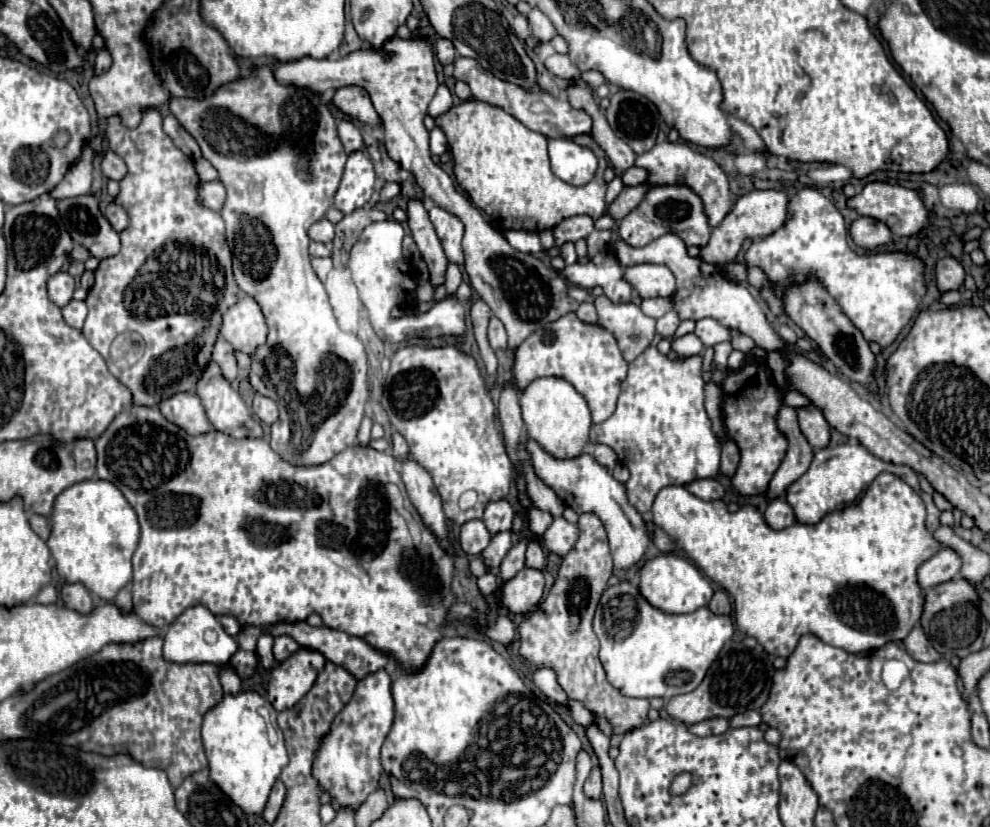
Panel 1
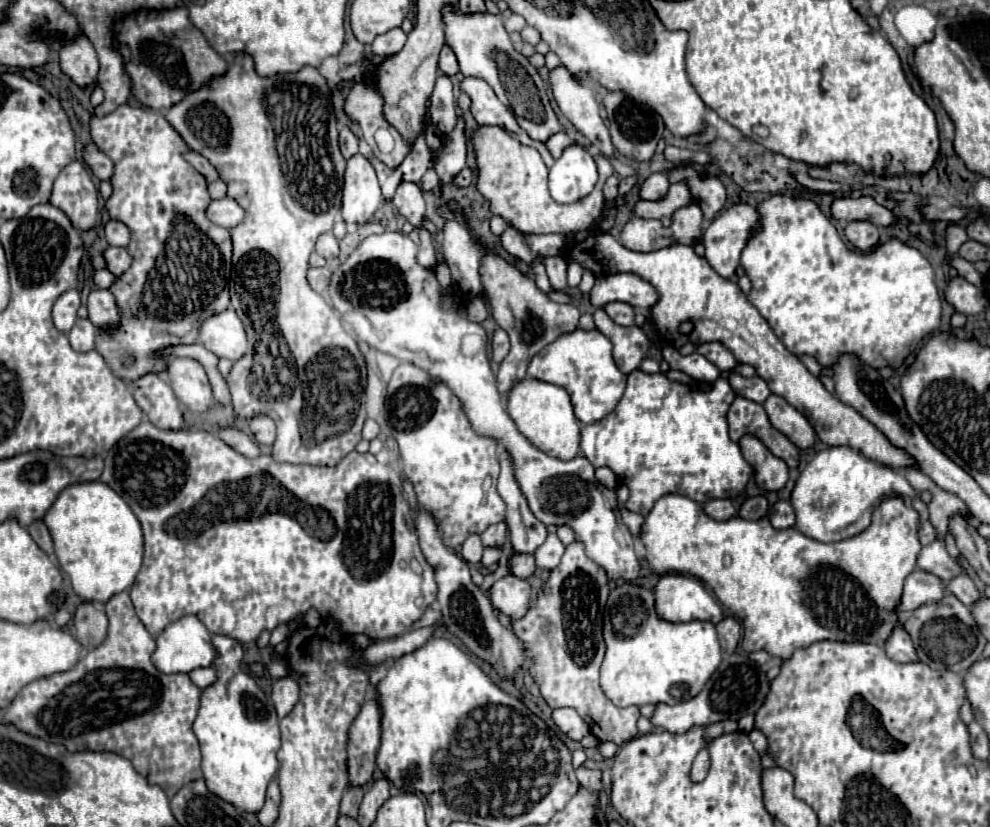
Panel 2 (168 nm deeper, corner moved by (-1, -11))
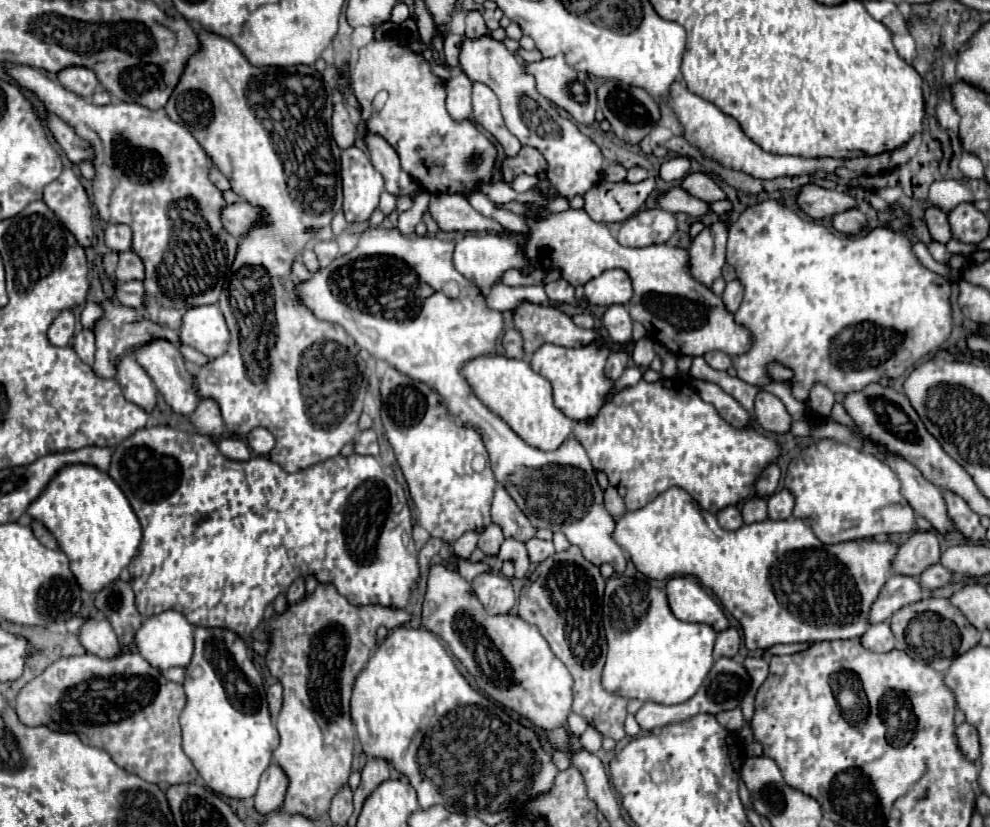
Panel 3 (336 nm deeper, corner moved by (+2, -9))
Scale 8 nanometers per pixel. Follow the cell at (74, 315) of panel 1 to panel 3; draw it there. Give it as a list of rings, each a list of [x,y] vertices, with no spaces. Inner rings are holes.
[[[83,328],[81,332],[75,334],[75,338],[73,338],[71,344],[73,344],[77,356],[85,364],[93,364],[93,356],[95,356],[95,336],[93,336],[93,330]]]

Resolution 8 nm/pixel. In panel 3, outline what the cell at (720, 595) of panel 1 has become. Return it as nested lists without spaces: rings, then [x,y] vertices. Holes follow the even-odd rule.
[[[727,628],[723,632],[717,634],[717,640],[715,640],[715,650],[713,650],[713,656],[715,658],[721,658],[721,656],[729,656],[733,658],[739,650],[739,642],[741,642],[741,636],[735,628]]]

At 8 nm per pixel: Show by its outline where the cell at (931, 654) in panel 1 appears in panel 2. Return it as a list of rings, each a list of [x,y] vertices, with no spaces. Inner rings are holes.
[[[900,626],[894,628],[894,632],[884,642],[884,646],[886,646],[886,656],[890,656],[890,660],[894,660],[894,662],[914,662],[914,660],[918,660],[916,648],[914,648],[910,636]]]

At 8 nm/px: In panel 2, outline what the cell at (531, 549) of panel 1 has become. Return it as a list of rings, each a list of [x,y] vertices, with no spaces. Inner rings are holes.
[[[514,552],[508,562],[510,562],[510,568],[512,568],[512,574],[518,576],[518,578],[528,578],[536,570],[532,554],[518,554],[518,552]]]

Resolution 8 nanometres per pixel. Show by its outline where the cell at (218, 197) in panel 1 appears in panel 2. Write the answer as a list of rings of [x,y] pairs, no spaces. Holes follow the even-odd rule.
[[[232,198],[214,200],[214,202],[210,204],[210,208],[208,208],[208,218],[210,218],[214,224],[230,230],[230,228],[234,228],[234,226],[238,226],[238,224],[242,222],[242,218],[244,218],[244,208],[238,206],[238,202],[232,200]]]

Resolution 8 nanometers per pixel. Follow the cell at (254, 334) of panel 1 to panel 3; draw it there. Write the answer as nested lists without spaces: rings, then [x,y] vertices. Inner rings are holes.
[[[199,306],[187,310],[179,336],[183,344],[203,352],[209,358],[223,356],[231,342],[229,328],[219,306]]]

